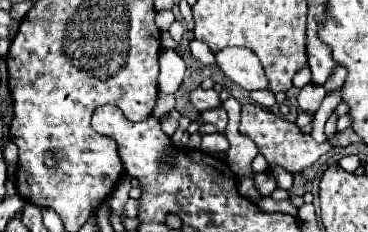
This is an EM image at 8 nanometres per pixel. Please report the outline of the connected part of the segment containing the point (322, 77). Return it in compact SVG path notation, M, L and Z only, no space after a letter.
M308 30L308 64L314 84L324 84L336 68L334 58L330 58L330 48L318 38L316 30Z

